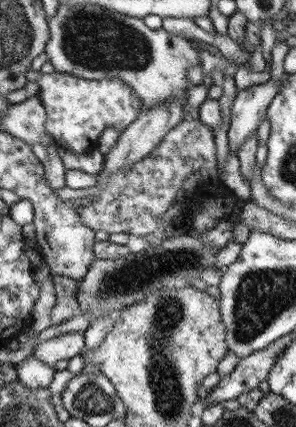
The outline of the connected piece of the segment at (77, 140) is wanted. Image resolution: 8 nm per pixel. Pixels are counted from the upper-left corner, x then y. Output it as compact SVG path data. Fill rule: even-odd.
M54 71L50 74L40 73L34 81L36 97L45 109L45 130L56 140L58 145L69 152L80 153L90 148L98 147L98 136L101 131L110 126L121 132L129 123L136 119L140 111L140 100L129 85L120 81L117 77L106 77L100 80L80 79L70 73Z

